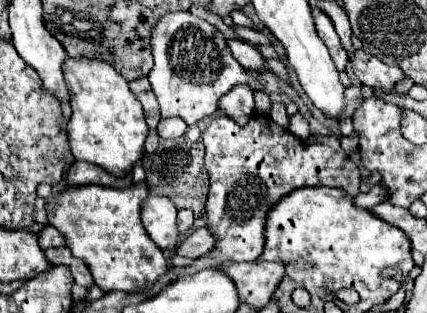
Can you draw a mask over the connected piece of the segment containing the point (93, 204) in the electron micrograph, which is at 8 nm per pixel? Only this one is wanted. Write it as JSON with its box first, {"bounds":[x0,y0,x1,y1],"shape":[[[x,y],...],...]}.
{"bounds":[47,183,169,293],"shape":[[[137,183],[127,189],[91,185],[75,187],[71,191],[65,189],[57,199],[47,203],[49,223],[63,233],[71,253],[85,261],[95,285],[105,293],[113,289],[143,293],[169,271],[163,251],[151,241],[141,223],[141,205],[147,201],[147,195],[149,189],[145,183]]]}

